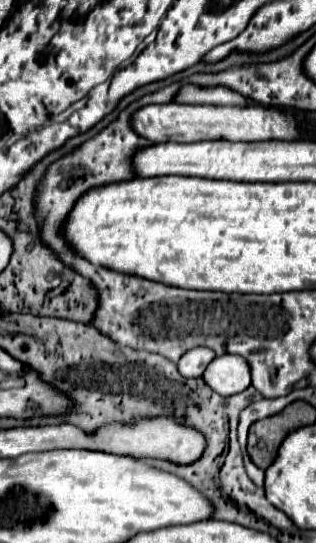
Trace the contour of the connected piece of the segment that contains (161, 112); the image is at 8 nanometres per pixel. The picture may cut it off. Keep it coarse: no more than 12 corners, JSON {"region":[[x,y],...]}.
{"region":[[150,104],[130,128],[154,144],[294,140],[272,108]]}

